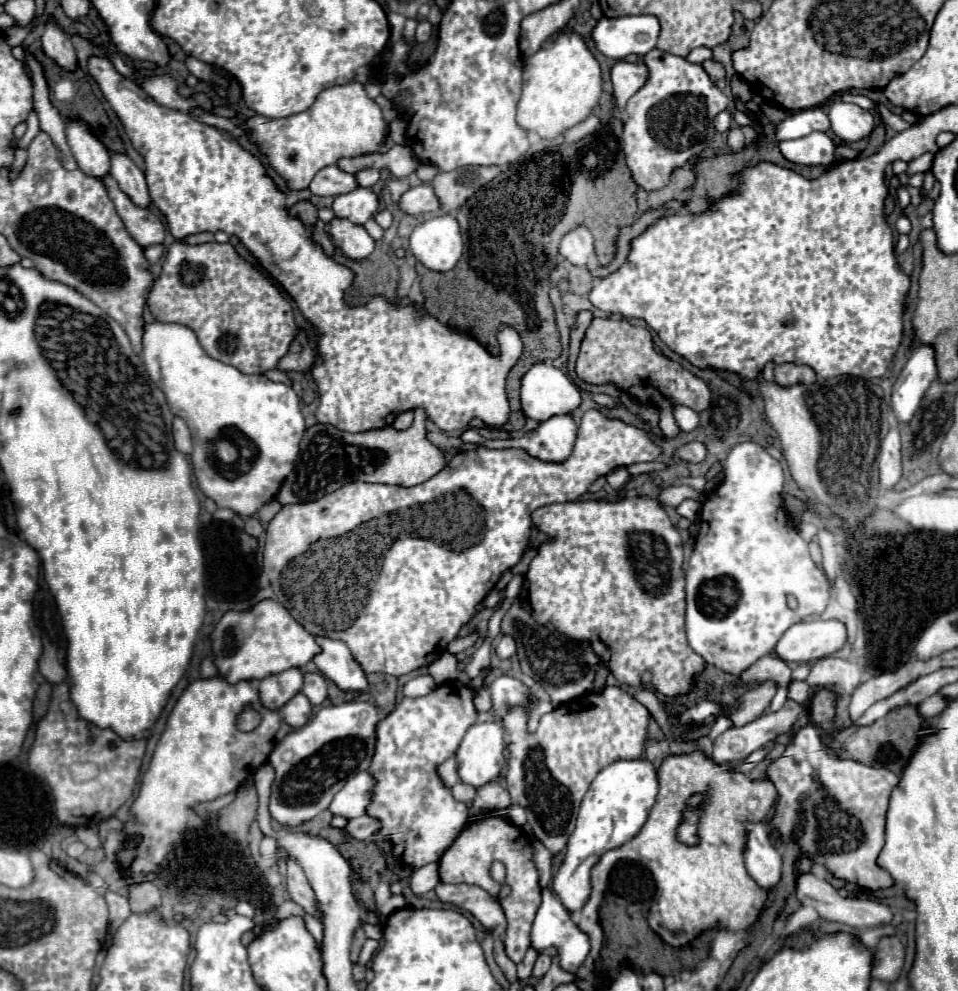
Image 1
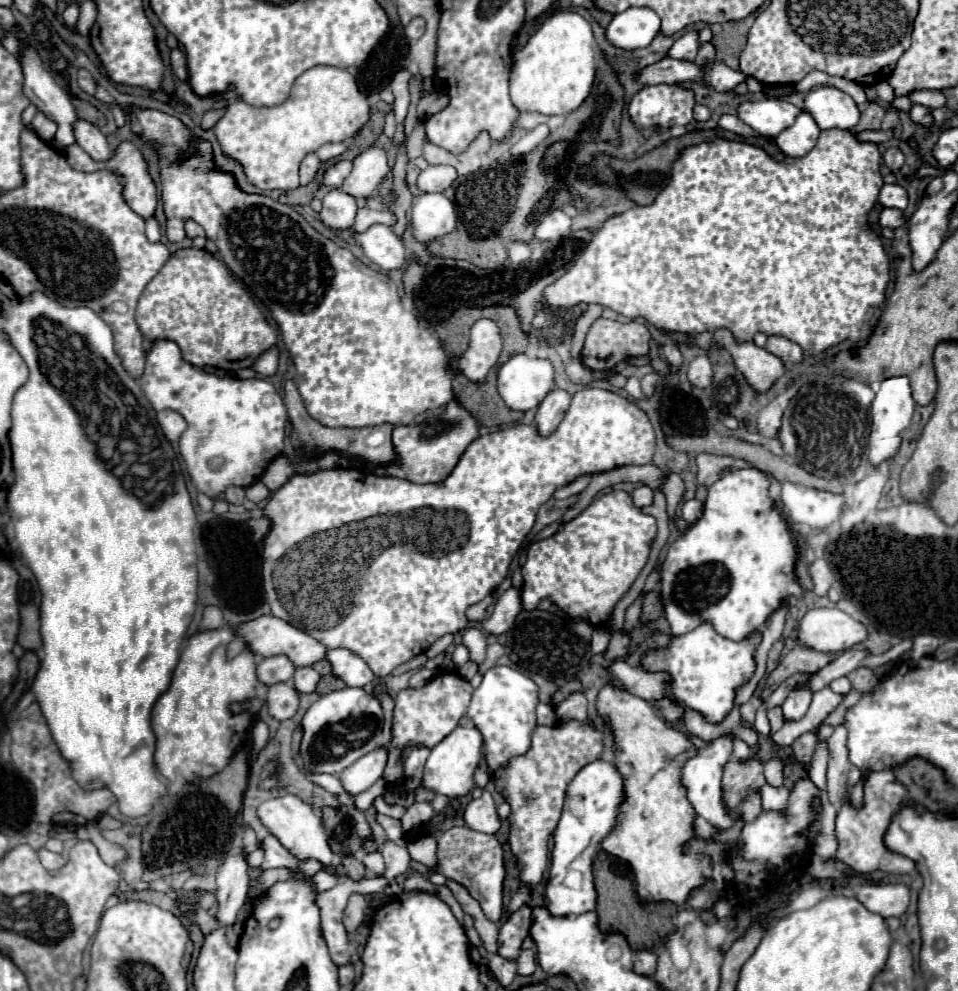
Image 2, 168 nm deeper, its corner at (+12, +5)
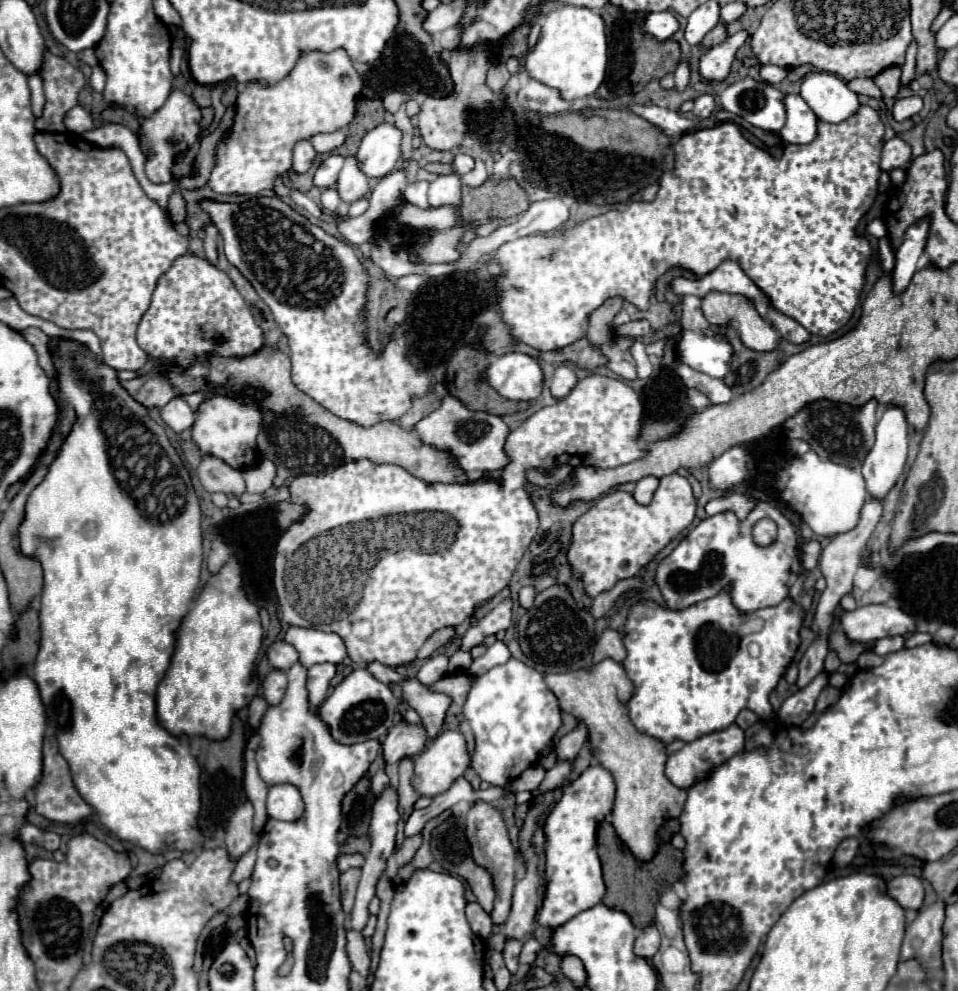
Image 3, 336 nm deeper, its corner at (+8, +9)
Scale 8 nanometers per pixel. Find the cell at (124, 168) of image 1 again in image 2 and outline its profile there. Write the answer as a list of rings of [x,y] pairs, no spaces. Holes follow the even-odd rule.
[[[77,118],[73,124],[73,134],[75,134],[75,142],[93,158],[93,160],[107,160],[111,158],[111,146],[107,144],[105,136],[101,134],[101,130],[97,126],[93,126],[87,120]]]

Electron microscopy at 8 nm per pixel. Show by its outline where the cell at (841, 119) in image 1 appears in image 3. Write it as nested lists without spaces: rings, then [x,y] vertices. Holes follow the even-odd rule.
[[[813,72],[813,74],[807,74],[807,76],[803,78],[801,98],[809,104],[809,108],[817,114],[817,118],[819,118],[821,122],[831,122],[831,124],[837,124],[837,122],[847,120],[847,118],[853,116],[853,114],[859,110],[859,106],[861,106],[857,94],[847,88],[845,80],[837,78],[835,74],[827,74],[827,72]]]

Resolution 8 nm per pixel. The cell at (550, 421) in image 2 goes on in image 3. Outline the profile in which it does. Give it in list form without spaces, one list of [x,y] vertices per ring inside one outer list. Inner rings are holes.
[[[559,366],[555,370],[555,376],[553,376],[551,386],[549,386],[551,396],[561,400],[561,398],[565,398],[575,388],[575,384],[577,384],[577,376],[573,374],[573,370],[569,370],[567,366]]]

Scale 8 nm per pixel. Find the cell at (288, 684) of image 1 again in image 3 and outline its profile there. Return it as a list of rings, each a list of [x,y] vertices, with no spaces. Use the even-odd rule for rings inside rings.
[[[275,642],[267,650],[267,660],[269,660],[271,668],[275,668],[275,670],[289,670],[297,662],[297,652],[291,644]]]

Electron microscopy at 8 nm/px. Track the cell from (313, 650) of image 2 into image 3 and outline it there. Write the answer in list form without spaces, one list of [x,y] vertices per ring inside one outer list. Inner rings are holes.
[[[289,626],[289,630],[285,632],[285,642],[299,652],[299,664],[305,668],[321,662],[339,664],[347,656],[343,640],[333,632]]]

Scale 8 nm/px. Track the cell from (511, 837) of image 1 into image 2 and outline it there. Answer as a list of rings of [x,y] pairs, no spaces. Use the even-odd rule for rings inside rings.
[[[523,906],[519,908],[499,930],[499,954],[507,960],[513,960],[521,952],[521,944],[527,938],[531,924],[531,908]]]

